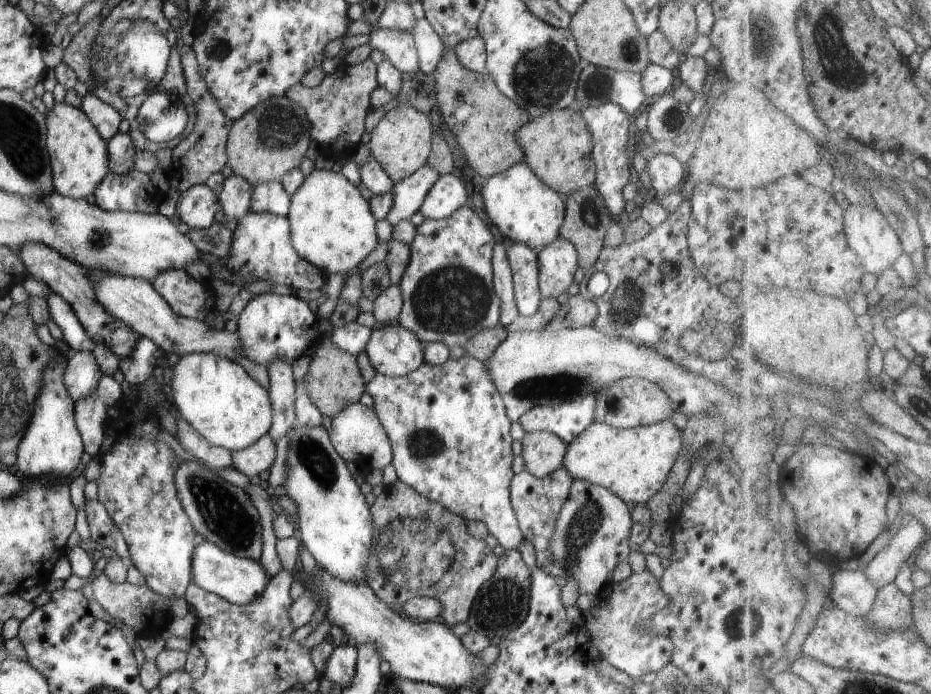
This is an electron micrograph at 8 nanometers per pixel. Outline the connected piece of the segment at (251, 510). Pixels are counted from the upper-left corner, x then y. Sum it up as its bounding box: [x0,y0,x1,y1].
[174,458,263,561]

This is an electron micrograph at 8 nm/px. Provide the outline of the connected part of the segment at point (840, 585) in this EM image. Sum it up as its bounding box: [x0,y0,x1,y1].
[828,569,881,618]

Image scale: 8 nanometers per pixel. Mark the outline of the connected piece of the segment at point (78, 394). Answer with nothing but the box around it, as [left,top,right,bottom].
[62,350,102,402]

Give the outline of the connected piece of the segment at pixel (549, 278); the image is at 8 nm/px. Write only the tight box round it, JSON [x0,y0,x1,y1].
[538,237,578,298]

